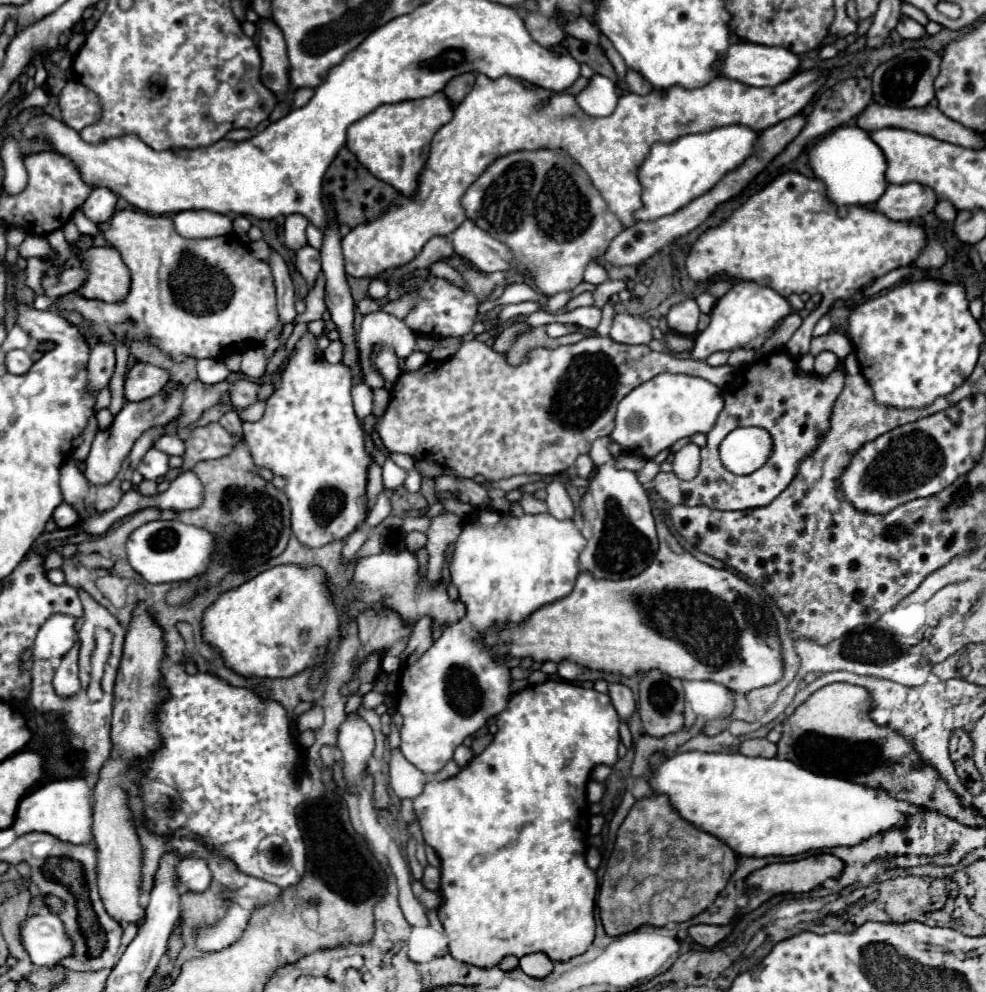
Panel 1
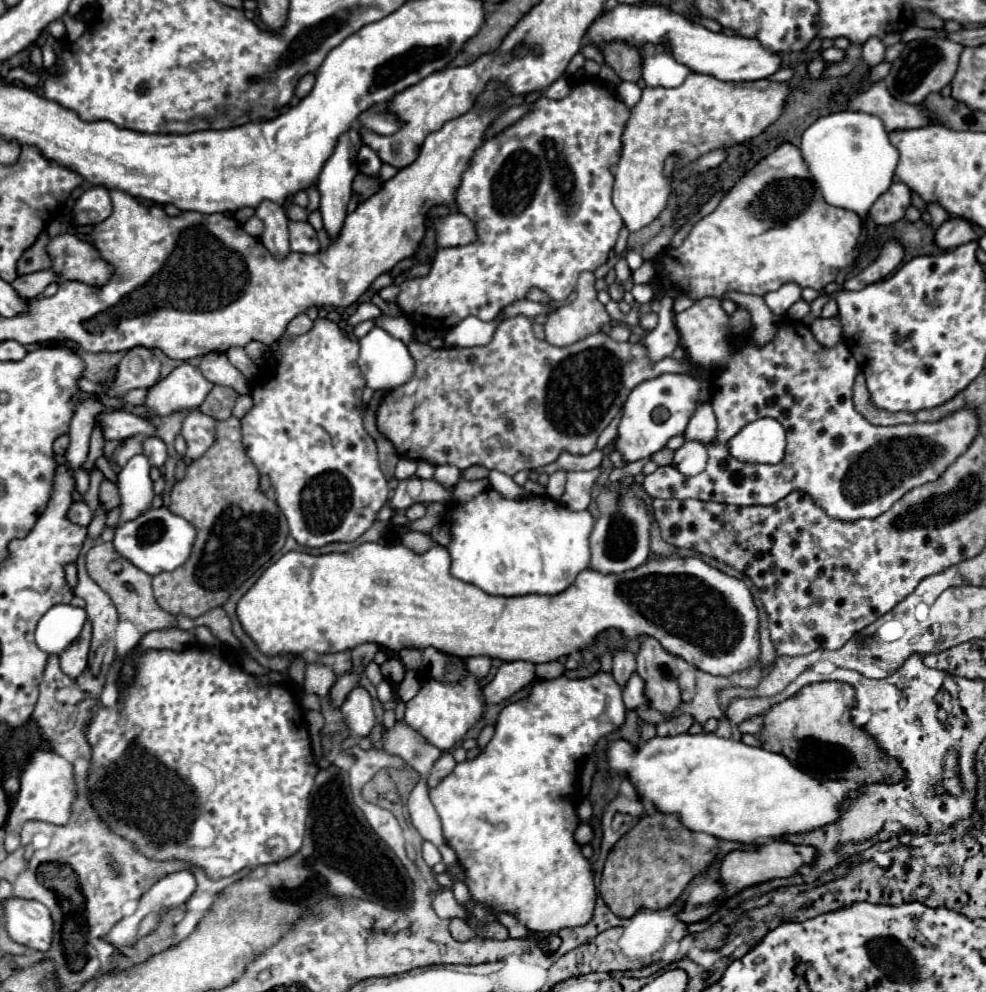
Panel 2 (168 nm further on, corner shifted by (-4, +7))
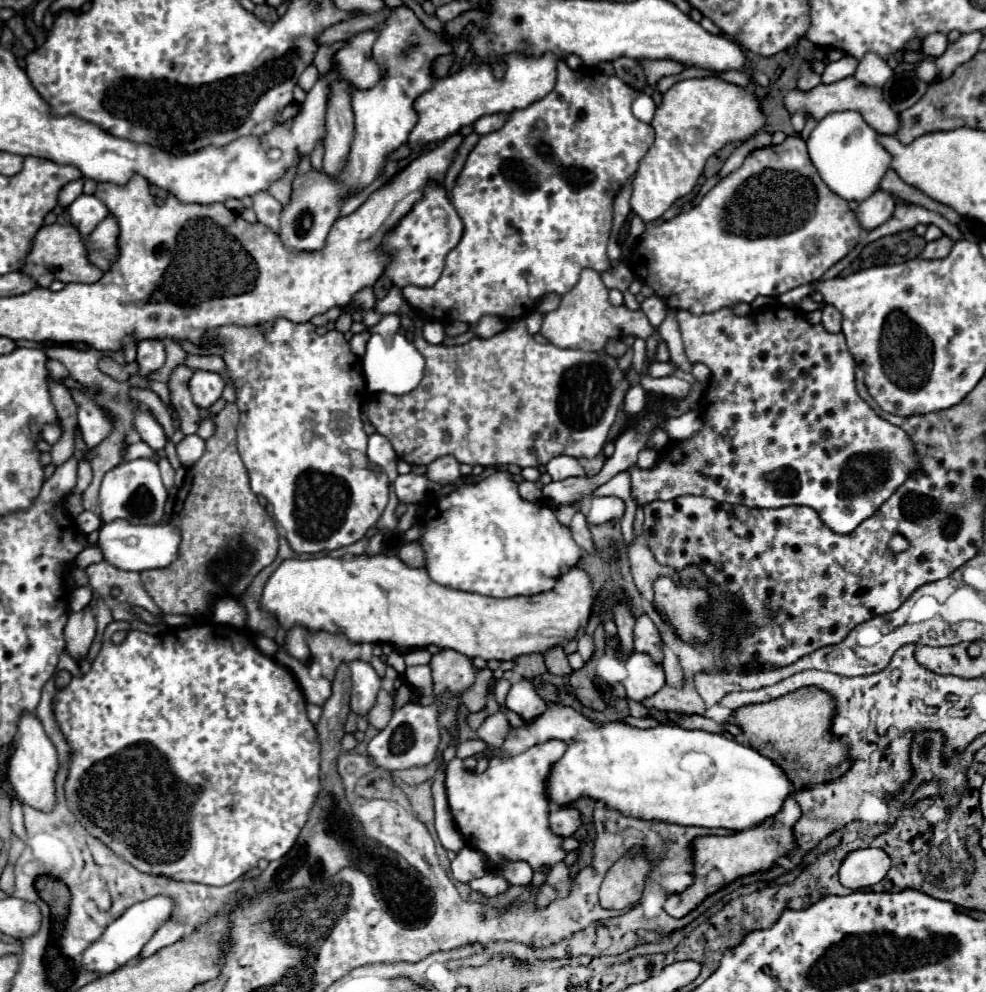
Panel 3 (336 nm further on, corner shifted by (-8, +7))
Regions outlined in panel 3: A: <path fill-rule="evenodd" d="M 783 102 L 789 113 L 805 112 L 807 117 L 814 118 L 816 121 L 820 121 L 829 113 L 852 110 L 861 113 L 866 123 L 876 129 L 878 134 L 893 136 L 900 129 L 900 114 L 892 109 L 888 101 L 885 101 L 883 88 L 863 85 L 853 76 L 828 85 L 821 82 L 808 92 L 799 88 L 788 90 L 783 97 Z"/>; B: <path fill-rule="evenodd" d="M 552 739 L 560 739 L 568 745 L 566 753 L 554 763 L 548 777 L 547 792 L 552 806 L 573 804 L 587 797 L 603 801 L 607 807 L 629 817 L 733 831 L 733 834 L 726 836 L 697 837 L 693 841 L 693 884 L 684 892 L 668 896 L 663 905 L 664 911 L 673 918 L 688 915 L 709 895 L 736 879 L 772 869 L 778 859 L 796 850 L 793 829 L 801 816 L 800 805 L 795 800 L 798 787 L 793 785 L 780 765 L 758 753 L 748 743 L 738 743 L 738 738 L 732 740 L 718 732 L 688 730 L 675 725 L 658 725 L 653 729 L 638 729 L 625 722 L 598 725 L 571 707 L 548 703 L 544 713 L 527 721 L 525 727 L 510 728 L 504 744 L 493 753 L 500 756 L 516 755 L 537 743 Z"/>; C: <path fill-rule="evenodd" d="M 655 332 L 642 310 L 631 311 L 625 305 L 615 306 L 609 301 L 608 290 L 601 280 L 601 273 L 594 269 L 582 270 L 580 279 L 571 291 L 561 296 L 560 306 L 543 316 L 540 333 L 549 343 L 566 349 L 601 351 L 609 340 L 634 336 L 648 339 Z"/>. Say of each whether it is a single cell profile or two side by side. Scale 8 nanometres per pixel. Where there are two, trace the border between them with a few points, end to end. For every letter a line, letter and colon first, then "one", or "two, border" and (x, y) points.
A: one
B: two, border (794, 796), (791, 795), (778, 812), (760, 824), (733, 832)
C: one

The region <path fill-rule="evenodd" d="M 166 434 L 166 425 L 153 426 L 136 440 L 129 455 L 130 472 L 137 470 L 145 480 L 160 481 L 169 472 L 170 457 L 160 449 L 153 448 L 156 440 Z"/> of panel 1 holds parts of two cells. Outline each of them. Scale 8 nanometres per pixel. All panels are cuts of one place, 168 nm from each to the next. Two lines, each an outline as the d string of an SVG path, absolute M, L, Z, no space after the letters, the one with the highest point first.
M166 425L153 426L153 428L142 433L142 436L136 440L136 443L129 455L128 461L130 472L137 468L137 464L139 464L140 460L142 460L142 457L144 457L146 452L153 447L156 440L159 440L160 436L164 436L164 434L166 434Z
M152 447L142 457L135 470L142 474L145 480L160 481L165 479L165 475L169 472L168 460L170 460L168 455L161 452L160 449Z

